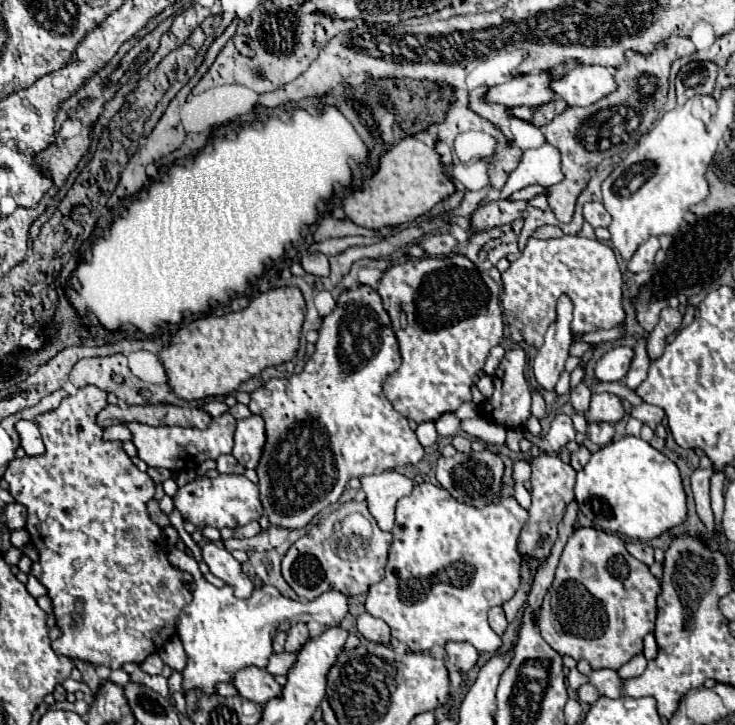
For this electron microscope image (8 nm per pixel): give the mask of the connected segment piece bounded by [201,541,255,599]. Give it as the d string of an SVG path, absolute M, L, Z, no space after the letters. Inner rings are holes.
M209 541L209 543L205 543L201 553L203 553L203 561L209 565L211 573L215 577L219 577L221 581L225 581L229 587L233 587L235 597L239 597L239 599L251 597L255 585L241 571L241 563L221 543Z

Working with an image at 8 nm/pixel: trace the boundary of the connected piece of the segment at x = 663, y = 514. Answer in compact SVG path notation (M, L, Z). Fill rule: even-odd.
M623 437L619 441L613 441L601 447L597 453L593 453L589 463L577 473L575 499L579 503L581 513L589 517L595 523L595 527L607 533L627 535L639 541L655 539L661 533L681 525L687 517L687 497L683 491L683 481L677 465L665 453L653 449L641 437Z

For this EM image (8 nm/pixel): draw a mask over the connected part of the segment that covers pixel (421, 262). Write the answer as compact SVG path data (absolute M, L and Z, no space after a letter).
M465 255L423 257L401 265L391 265L379 281L379 297L391 317L391 329L399 343L401 367L391 373L383 391L393 407L415 423L437 421L443 413L457 411L461 403L471 401L473 377L483 369L489 351L503 341L503 313L499 305L499 285L479 273Z

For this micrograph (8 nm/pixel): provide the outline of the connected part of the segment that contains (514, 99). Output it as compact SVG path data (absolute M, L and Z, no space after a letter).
M543 71L539 75L525 75L525 77L515 77L507 83L491 87L487 93L487 101L491 103L501 103L505 107L517 107L517 105L529 105L529 107L539 107L555 99L553 89L549 89L549 81L553 77L561 77L559 73L553 71Z

